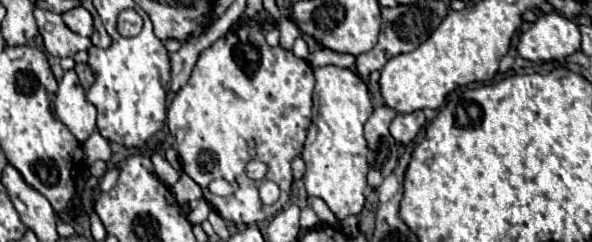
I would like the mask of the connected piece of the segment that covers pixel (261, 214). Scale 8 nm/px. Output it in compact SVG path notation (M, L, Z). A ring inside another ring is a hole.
M254 19L242 21L234 31L228 31L200 53L188 83L168 107L166 125L178 141L182 171L204 189L206 201L222 219L236 225L256 225L284 209L292 187L290 163L302 155L312 119L312 91L314 73L308 61L298 59L290 49L270 47L264 39L262 23ZM248 141L256 141L256 151L248 149ZM252 159L270 165L264 179L280 187L280 199L274 205L260 201L260 181L252 181L244 173L246 163ZM212 179L236 183L238 191L230 197L218 197L208 191Z

